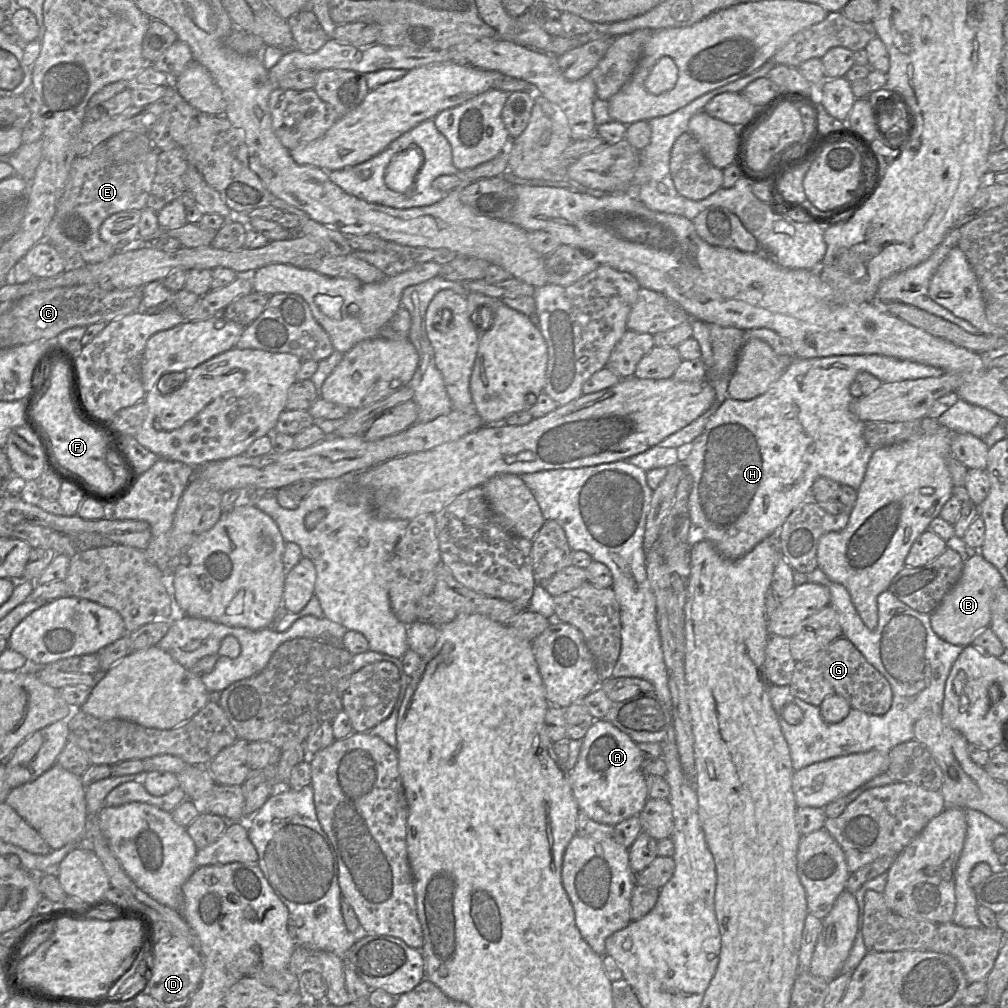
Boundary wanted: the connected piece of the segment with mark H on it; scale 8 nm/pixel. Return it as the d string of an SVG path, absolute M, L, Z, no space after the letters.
M767 328L745 330L744 343L752 338L766 342L777 355L790 356L792 363L764 394L747 401L728 397L709 418L703 433L692 442L692 450L683 462L684 470L692 479L688 507L694 534L711 542L721 555L731 560L741 558L759 542L777 534L799 505L813 500L812 486L817 478L826 477L859 489L874 452L863 436L866 423L851 411L854 398L850 386L860 372L868 372L882 383L938 377L945 373L930 365L878 354L798 358L786 338Z

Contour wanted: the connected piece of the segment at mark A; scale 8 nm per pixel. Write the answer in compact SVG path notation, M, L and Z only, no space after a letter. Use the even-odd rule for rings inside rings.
M594 720L582 739L578 760L569 771L569 781L579 809L590 819L612 826L638 816L648 795L644 756L626 733L610 722Z

